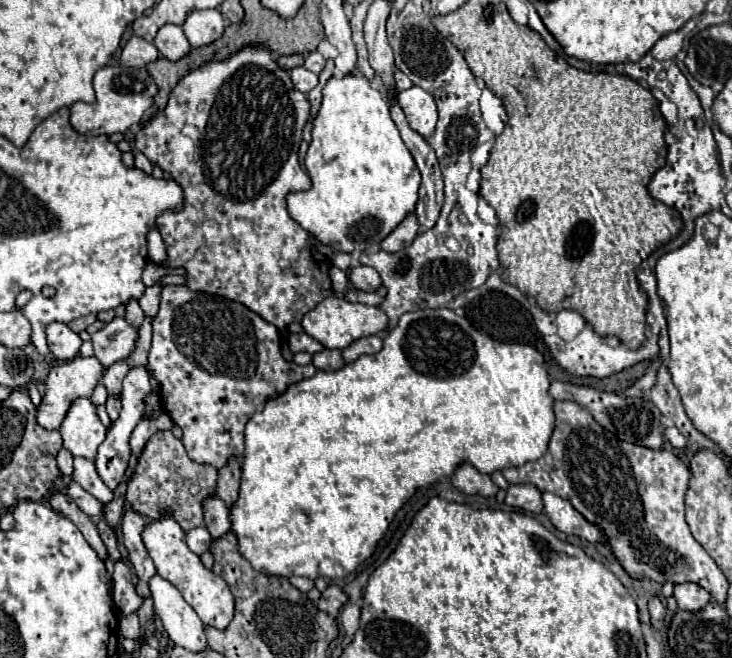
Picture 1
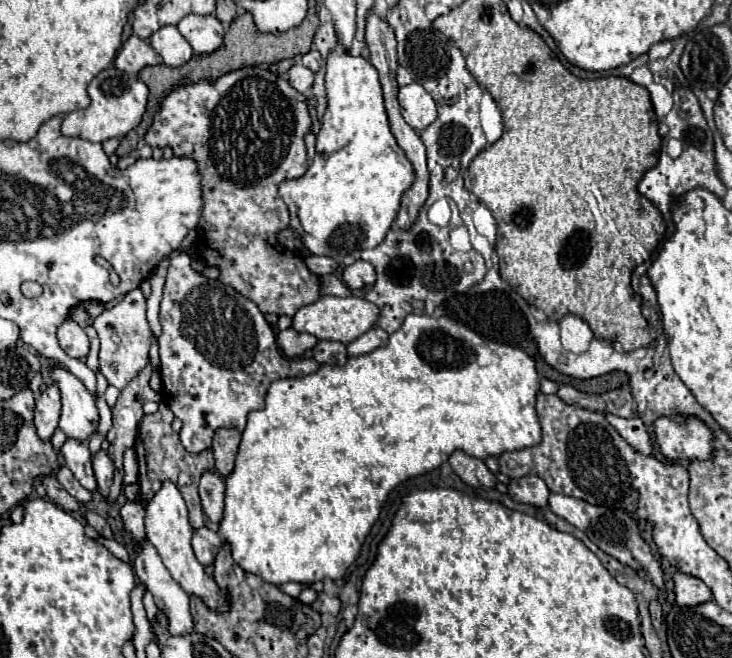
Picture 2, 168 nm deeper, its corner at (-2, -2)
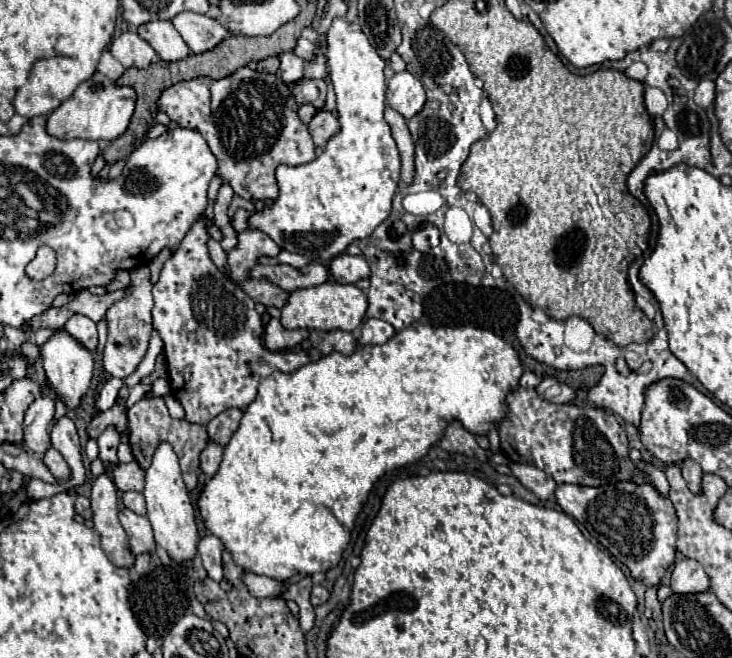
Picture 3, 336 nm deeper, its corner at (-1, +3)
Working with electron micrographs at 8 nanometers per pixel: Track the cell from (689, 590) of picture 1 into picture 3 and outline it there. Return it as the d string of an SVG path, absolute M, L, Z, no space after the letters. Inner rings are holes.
M683 558L675 562L671 572L671 590L675 594L697 594L709 590L709 578L701 564L691 558Z

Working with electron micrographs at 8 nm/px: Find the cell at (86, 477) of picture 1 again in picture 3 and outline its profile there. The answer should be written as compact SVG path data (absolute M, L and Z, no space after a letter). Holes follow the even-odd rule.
M61 418L53 428L51 428L51 444L55 450L61 452L65 462L71 466L71 480L65 482L65 492L75 490L83 486L85 482L85 466L81 458L81 444L79 444L79 434L71 418Z

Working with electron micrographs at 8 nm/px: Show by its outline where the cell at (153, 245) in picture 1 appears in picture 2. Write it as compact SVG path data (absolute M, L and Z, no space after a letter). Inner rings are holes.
M176 255L170 259L164 295L160 301L160 323L162 335L160 345L160 375L162 375L162 399L182 419L180 441L190 453L200 453L210 449L212 435L218 427L244 429L246 417L254 409L262 409L264 395L272 381L286 377L300 377L314 373L320 365L314 359L286 359L272 335L272 327L266 323L264 315L254 301L238 293L234 287L206 279L202 273L194 271L190 265L190 255Z

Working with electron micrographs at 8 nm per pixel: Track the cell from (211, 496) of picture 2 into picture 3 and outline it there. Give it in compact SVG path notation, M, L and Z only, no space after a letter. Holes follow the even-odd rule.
M209 442L207 448L201 452L201 472L207 474L209 478L215 476L219 470L221 458L223 458L223 448L215 442Z

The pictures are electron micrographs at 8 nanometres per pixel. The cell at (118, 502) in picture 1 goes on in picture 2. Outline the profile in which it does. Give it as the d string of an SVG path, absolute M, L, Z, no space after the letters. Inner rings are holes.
M146 365L146 367L130 381L130 385L126 385L126 387L122 389L122 393L120 393L120 397L118 397L118 403L116 403L116 407L112 409L112 429L106 433L106 439L108 439L110 443L108 452L114 461L115 471L112 487L110 487L110 495L108 495L108 501L116 501L118 495L122 493L122 487L124 487L124 483L122 483L122 477L124 477L122 453L124 453L124 449L126 449L128 445L134 445L134 441L136 441L136 437L138 437L140 419L142 419L142 415L144 415L142 405L144 405L144 402L146 401L162 400L162 394L150 389L150 375L152 375L152 365Z

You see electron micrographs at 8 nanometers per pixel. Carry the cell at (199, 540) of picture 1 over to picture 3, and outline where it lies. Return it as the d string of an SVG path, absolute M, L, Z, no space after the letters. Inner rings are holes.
M207 534L199 540L199 546L197 546L197 552L203 560L203 566L209 574L209 578L213 578L215 582L221 582L223 578L223 570L221 570L221 552L223 552L223 542L213 536L213 534Z

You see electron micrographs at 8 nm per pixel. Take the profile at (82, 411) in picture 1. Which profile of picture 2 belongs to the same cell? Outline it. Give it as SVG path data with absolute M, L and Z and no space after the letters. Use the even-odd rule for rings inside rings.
M56 363L48 369L48 373L62 395L60 429L66 433L66 437L86 441L98 427L98 409L94 397L66 367Z

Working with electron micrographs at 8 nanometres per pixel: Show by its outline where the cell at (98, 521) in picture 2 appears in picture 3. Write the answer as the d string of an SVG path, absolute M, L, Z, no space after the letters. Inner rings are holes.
M79 496L79 498L75 500L75 510L77 510L77 514L79 514L83 520L91 520L91 518L93 518L91 504L89 504L89 500L87 500L85 496Z

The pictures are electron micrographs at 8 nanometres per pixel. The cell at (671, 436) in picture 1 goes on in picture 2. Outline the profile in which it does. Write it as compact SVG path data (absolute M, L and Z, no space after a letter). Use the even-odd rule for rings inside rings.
M658 417L654 421L654 439L660 453L668 461L678 459L698 459L708 461L714 455L714 435L704 421L698 417L686 417L684 421L674 421L672 417Z

